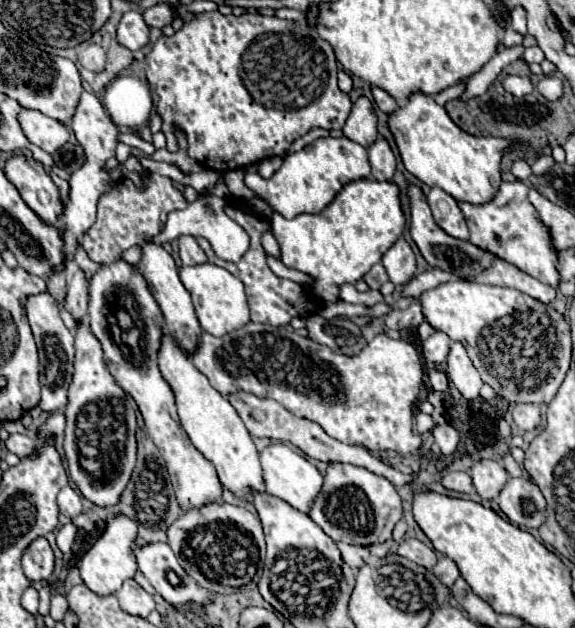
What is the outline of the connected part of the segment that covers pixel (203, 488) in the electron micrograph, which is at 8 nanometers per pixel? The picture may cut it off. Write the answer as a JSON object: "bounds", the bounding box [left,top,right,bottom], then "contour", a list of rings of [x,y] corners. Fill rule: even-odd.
{"bounds":[88,260,222,512],"contour":[[[116,260],[112,264],[104,264],[92,276],[88,324],[102,344],[104,362],[116,384],[136,400],[146,422],[146,432],[160,450],[168,474],[172,476],[172,486],[180,508],[188,512],[192,508],[202,508],[210,502],[218,502],[222,496],[222,484],[216,476],[216,470],[192,446],[188,434],[180,426],[180,420],[176,418],[172,388],[164,382],[156,366],[156,350],[160,346],[164,316],[154,296],[150,294],[148,284],[134,266]]]}

